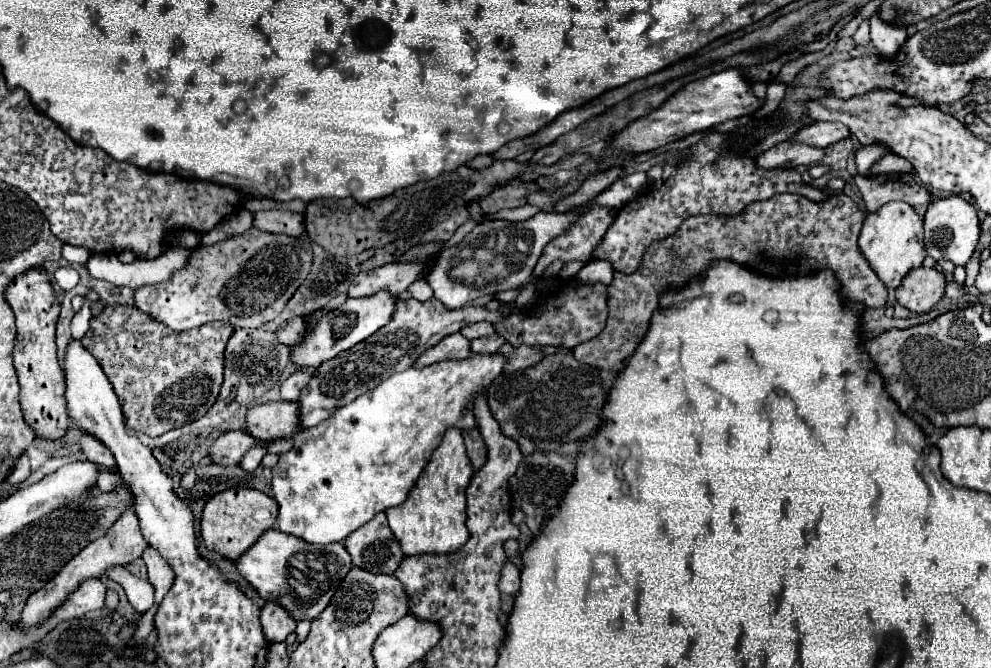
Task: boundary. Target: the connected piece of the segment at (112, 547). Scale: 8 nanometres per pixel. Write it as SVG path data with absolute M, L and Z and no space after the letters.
M134 510L122 512L122 516L110 526L110 532L106 532L106 536L102 536L102 540L94 540L94 544L88 544L82 552L78 552L78 556L74 556L74 560L70 560L70 564L66 564L62 568L62 572L58 572L56 578L52 578L42 590L38 590L34 596L30 596L18 624L26 626L26 628L32 626L32 624L38 624L38 620L48 618L50 612L58 604L62 604L66 600L66 596L70 592L74 592L82 580L86 580L86 578L102 578L108 568L118 566L118 564L120 566L130 564L132 560L140 558L146 548L148 548L148 544L142 538L140 528L138 528L138 516L134 514Z

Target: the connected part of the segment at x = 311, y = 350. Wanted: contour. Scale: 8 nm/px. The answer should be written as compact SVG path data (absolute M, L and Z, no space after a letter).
M376 292L374 296L364 296L362 300L348 298L338 308L330 310L328 314L322 314L318 322L310 320L310 314L304 316L304 326L308 328L300 342L290 346L290 360L296 368L318 368L322 360L330 360L338 356L340 352L352 348L354 344L366 340L376 330L386 326L390 322L390 316L394 316L394 304L400 300L400 296L390 296L390 292Z

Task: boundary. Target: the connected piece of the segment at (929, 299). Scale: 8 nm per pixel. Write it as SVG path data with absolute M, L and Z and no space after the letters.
M934 268L912 270L896 290L896 302L912 312L928 312L942 296L946 278Z

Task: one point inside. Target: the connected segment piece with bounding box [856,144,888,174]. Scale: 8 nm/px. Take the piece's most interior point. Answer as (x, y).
(867, 155)

